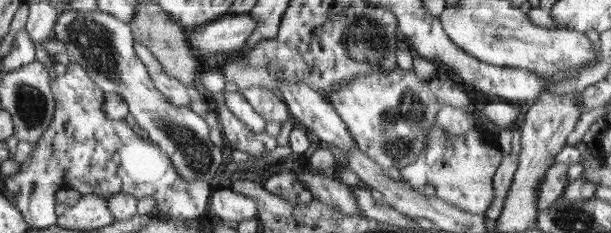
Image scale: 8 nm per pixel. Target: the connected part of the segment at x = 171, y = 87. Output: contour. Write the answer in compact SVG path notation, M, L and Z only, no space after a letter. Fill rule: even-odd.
M135 41L135 47L141 60L148 66L156 87L177 106L188 107L193 102L192 88L187 85L181 86L181 82L167 74L164 66L148 46L145 46L141 41Z

